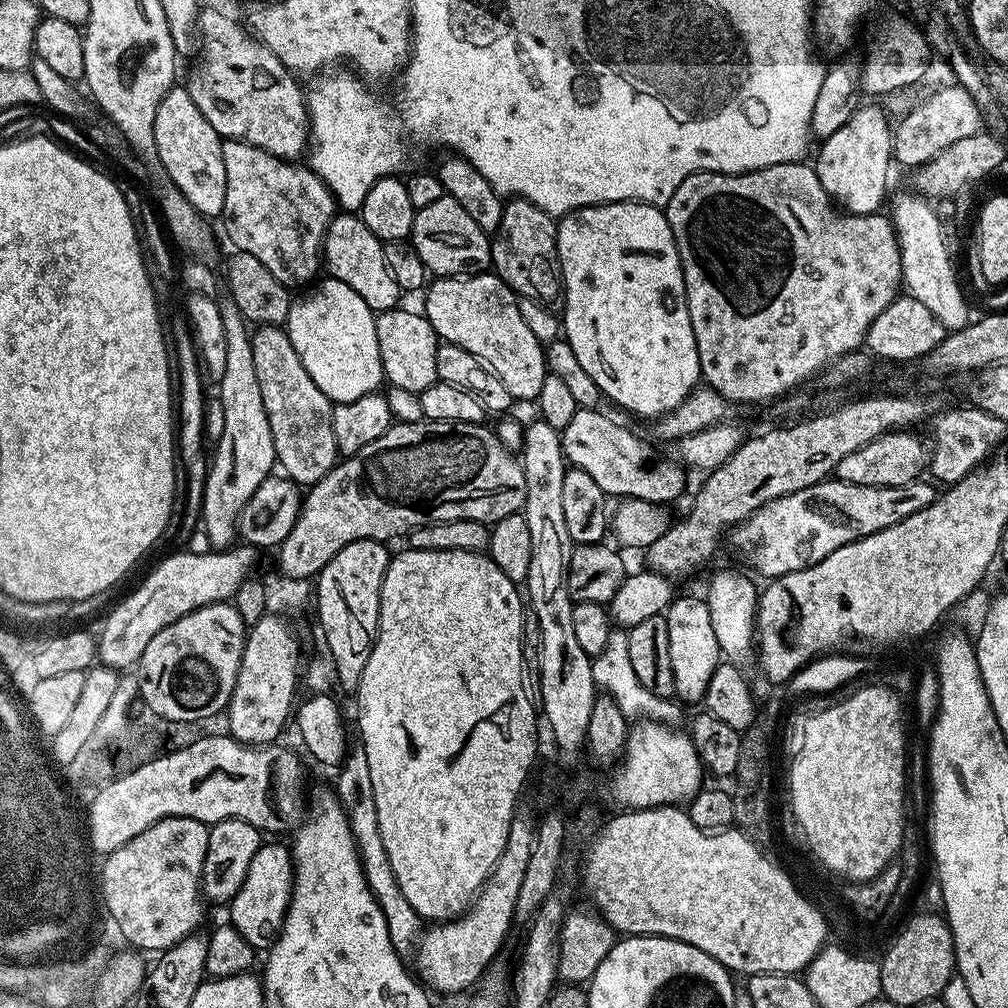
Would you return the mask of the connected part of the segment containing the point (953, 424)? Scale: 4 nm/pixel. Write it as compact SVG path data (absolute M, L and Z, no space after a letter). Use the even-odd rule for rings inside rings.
M945 407L937 413L932 424L932 440L930 439L930 472L941 485L956 484L963 476L970 474L973 468L989 459L990 453L997 447L996 427L998 421L989 412L981 408Z

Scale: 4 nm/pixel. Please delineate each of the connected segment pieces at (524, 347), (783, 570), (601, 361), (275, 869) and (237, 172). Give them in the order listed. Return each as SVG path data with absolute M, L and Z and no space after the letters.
M488 270L467 276L441 276L427 285L423 296L423 315L427 316L430 326L434 326L437 337L443 343L462 346L462 350L470 350L470 354L478 354L478 358L482 358L492 367L494 374L502 378L506 390L510 390L513 401L535 401L542 390L542 382L550 375L546 363L546 348L538 338L534 338L530 326L526 326L517 293L512 291L503 278Z
M829 478L814 486L806 486L806 490L794 490L794 494L786 494L766 502L757 512L750 514L742 523L731 529L730 537L732 536L733 546L742 555L748 556L749 562L764 578L785 576L794 570L814 566L822 562L822 558L834 554L834 550L866 538L878 530L886 530L886 526L894 526L902 522L902 518L918 514L918 510L926 510L926 506L936 501L938 495L937 485L932 484L927 484L924 478L917 478L906 486L858 486L854 482Z
M623 200L613 204L591 204L585 208L575 208L572 212L559 217L556 226L558 238L558 258L560 259L560 275L562 277L562 336L568 341L570 350L578 357L582 370L594 378L601 393L614 403L638 416L659 418L666 412L673 412L688 395L701 383L700 363L698 362L698 346L694 342L694 330L690 326L690 314L686 302L686 286L684 271L680 265L680 255L674 242L674 234L668 225L667 215L652 204L640 204L637 200Z
M261 843L258 854L250 861L250 870L246 870L246 878L242 886L238 886L238 894L227 905L227 919L257 950L272 947L280 934L280 928L286 918L288 903L292 897L292 854L287 843Z
M224 140L222 162L226 166L222 223L232 239L231 247L254 254L290 290L311 285L321 275L324 235L338 214L326 182L303 163L283 160L241 140Z

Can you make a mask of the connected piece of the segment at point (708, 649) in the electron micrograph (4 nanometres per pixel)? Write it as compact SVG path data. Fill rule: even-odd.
M677 595L669 604L664 621L666 634L670 634L670 666L674 670L675 695L685 705L699 705L717 664L722 660L718 638L714 638L714 625L710 623L708 601L696 596Z

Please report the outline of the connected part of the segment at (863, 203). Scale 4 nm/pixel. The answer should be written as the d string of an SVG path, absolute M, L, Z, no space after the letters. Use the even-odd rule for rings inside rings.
M857 107L856 113L830 138L819 145L820 153L814 159L814 167L822 186L841 209L852 214L876 214L881 211L880 203L884 200L884 191L888 188L888 167L893 167L892 134L894 128L888 125L888 116L880 108Z

